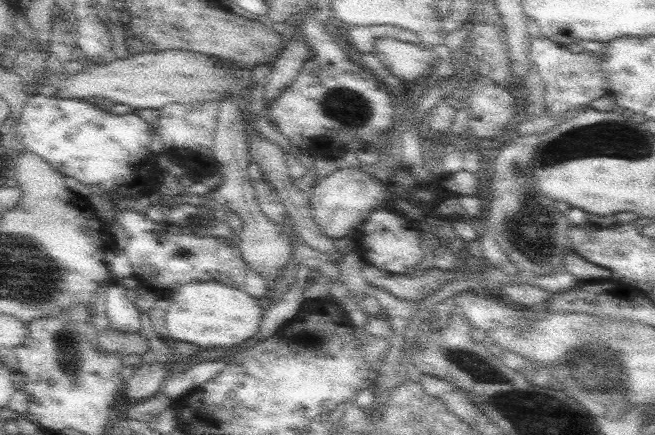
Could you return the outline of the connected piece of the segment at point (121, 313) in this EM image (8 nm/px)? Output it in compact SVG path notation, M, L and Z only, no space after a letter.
M112 280L105 289L106 314L112 328L120 332L134 334L140 332L140 311L134 301L132 288L124 288L124 284Z

